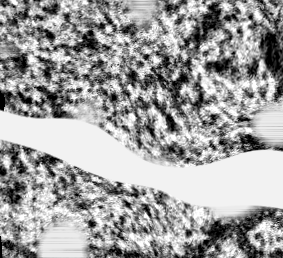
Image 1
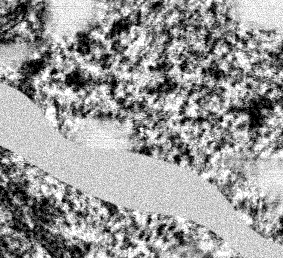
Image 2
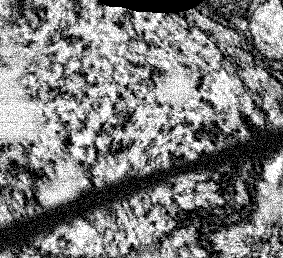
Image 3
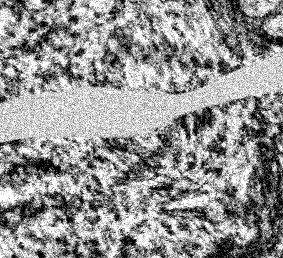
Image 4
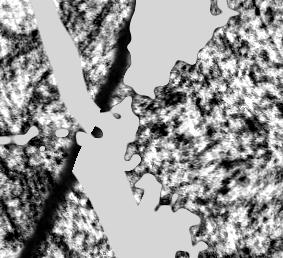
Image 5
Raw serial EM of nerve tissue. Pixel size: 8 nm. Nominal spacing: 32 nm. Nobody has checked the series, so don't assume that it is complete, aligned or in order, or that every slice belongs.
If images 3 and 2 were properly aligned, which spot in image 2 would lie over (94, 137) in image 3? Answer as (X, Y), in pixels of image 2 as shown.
(191, 72)

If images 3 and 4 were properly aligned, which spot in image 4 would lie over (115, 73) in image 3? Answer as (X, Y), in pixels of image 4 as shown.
(99, 19)

